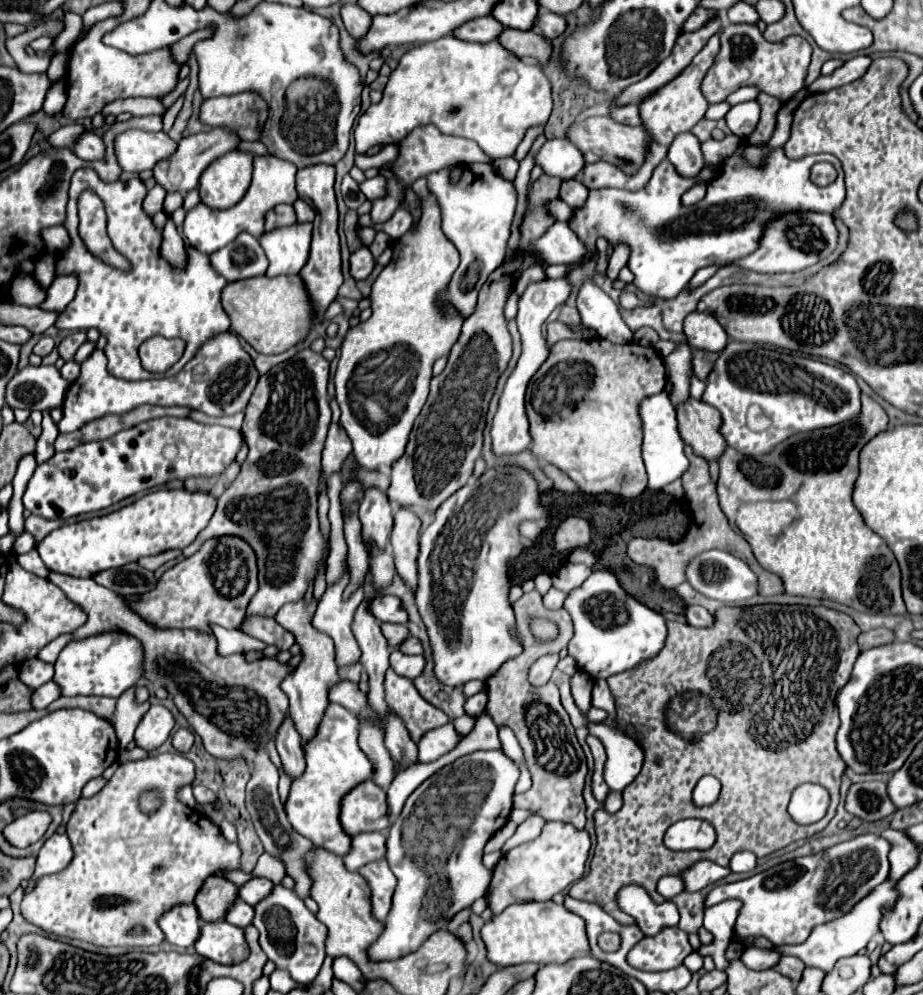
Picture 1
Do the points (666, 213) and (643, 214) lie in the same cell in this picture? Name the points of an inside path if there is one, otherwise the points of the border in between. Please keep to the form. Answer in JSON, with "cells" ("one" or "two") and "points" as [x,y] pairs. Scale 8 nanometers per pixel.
{"cells":"one","points":[[654,210]]}

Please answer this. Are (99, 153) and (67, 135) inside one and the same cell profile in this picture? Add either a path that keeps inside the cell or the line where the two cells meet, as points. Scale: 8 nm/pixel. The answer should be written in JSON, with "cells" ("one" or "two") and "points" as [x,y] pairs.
{"cells":"two","points":[[72,149],[74,148],[74,145],[77,143],[77,140],[79,140],[79,138],[86,132]]}

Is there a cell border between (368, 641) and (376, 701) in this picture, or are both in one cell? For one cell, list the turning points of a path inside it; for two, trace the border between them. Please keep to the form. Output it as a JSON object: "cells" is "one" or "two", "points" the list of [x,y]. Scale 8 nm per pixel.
{"cells":"one","points":[[373,676]]}

